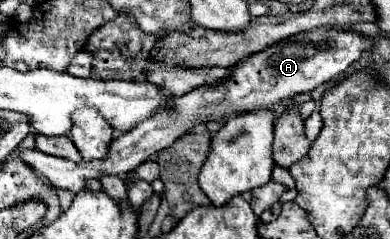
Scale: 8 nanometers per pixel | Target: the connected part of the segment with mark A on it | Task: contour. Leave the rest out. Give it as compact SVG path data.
M316 28L308 32L300 32L284 42L278 42L276 46L270 46L268 50L262 50L260 54L252 54L240 66L232 68L232 76L228 82L222 82L220 86L202 86L202 90L192 90L192 94L184 94L180 98L172 98L170 106L156 114L154 118L148 118L134 126L130 132L124 132L114 138L110 144L110 150L104 160L96 162L70 162L64 158L48 156L40 150L22 150L20 160L28 164L36 174L46 176L46 180L56 186L70 192L78 192L86 186L86 180L98 178L102 174L128 174L136 166L140 166L144 160L148 160L154 152L164 150L172 146L180 136L186 132L192 132L198 124L208 122L220 122L226 116L244 114L244 112L256 112L262 108L270 108L278 102L286 102L294 98L296 94L310 92L316 86L330 82L338 74L342 74L352 62L356 62L362 52L372 48L372 40L364 38L362 34L342 30L342 28Z

